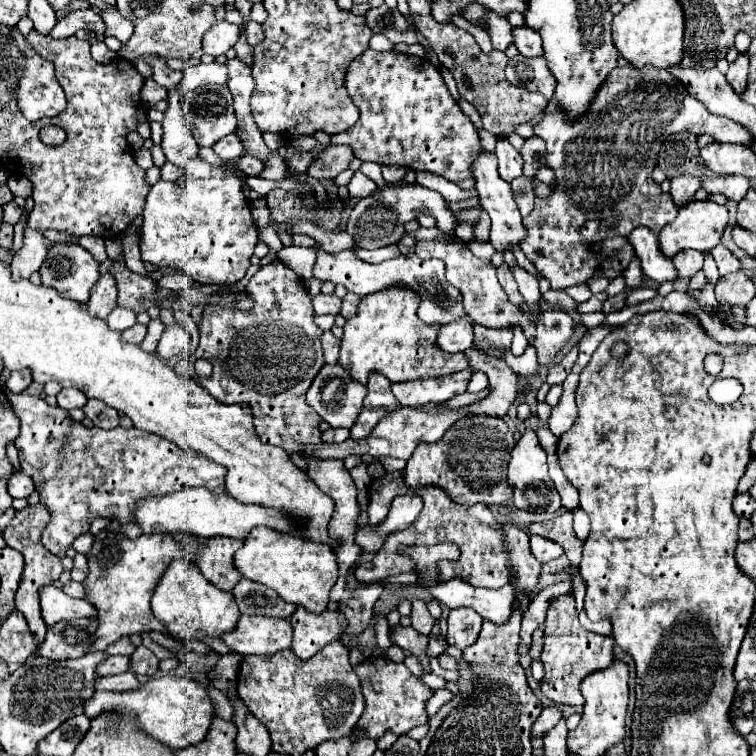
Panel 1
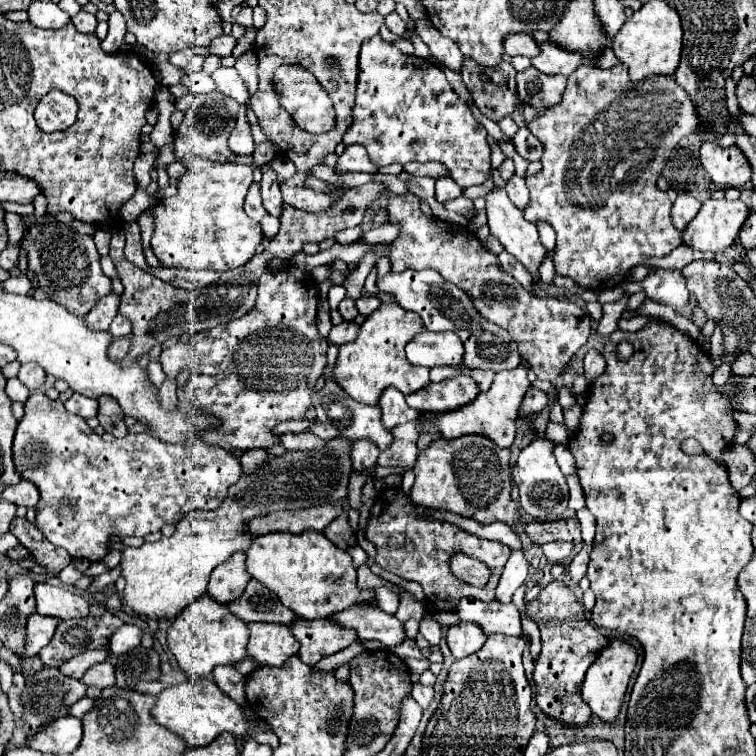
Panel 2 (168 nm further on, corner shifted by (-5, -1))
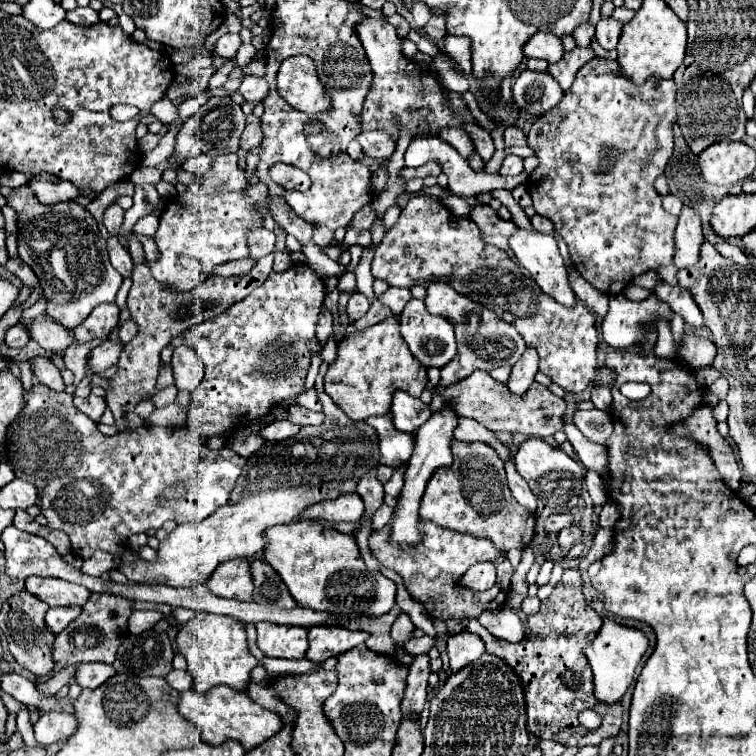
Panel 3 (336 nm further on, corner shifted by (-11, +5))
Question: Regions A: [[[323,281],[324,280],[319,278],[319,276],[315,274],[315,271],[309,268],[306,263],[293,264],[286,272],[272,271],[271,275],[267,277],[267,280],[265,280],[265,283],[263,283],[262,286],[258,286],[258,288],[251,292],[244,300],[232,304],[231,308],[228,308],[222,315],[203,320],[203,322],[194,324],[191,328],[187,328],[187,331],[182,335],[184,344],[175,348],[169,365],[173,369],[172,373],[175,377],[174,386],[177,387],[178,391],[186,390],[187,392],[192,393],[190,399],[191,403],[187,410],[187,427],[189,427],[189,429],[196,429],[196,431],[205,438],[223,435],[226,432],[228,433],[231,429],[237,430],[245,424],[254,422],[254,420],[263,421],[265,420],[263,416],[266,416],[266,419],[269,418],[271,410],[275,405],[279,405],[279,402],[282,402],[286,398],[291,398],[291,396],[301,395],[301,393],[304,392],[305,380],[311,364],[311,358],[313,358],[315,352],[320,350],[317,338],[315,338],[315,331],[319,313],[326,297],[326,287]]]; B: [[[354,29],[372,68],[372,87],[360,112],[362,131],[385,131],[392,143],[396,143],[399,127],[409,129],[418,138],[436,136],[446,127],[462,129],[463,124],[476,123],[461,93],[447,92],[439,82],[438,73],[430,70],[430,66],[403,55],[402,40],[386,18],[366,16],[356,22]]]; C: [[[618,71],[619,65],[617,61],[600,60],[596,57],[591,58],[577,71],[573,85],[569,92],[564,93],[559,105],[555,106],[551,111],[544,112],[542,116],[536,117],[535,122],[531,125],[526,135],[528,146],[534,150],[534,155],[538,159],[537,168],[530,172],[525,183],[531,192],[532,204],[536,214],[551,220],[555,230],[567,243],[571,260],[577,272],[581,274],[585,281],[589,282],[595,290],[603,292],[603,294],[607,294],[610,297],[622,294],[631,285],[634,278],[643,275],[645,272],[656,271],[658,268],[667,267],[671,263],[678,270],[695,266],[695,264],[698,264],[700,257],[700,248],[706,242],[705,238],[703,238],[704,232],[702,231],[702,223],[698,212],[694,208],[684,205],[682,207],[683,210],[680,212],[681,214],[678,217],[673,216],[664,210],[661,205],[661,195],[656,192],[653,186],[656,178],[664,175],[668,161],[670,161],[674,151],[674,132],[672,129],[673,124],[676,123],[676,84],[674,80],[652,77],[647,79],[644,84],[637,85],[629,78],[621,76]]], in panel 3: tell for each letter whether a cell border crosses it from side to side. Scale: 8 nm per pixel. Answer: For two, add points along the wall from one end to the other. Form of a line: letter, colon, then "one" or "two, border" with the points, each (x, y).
A: two, border (184, 344), (186, 343), (194, 351), (203, 365), (203, 376), (199, 384), (191, 392)
B: one
C: two, border (678, 217), (674, 232), (673, 262)

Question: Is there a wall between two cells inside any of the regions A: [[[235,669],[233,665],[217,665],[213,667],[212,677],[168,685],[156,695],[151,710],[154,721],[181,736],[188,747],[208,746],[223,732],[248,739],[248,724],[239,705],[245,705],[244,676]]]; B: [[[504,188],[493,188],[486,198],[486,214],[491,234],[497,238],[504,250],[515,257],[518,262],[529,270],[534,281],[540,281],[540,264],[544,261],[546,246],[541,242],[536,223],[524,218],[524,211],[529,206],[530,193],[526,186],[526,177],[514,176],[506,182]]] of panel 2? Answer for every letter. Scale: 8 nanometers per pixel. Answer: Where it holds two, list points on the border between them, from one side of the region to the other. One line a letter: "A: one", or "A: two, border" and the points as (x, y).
A: two, border (212, 676), (212, 679), (218, 686), (238, 704)
B: two, border (504, 188), (510, 200), (523, 211)

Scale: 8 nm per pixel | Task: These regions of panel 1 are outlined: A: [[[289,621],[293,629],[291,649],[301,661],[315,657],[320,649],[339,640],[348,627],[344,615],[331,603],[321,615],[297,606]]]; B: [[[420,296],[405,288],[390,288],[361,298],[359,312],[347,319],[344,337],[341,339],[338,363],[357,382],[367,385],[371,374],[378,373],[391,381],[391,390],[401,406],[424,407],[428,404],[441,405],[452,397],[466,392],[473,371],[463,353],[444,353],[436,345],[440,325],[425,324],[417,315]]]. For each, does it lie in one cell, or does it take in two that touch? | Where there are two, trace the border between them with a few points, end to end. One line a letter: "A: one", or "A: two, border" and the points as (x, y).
A: one
B: two, border (468, 368), (466, 367), (435, 378), (426, 377), (391, 384)

